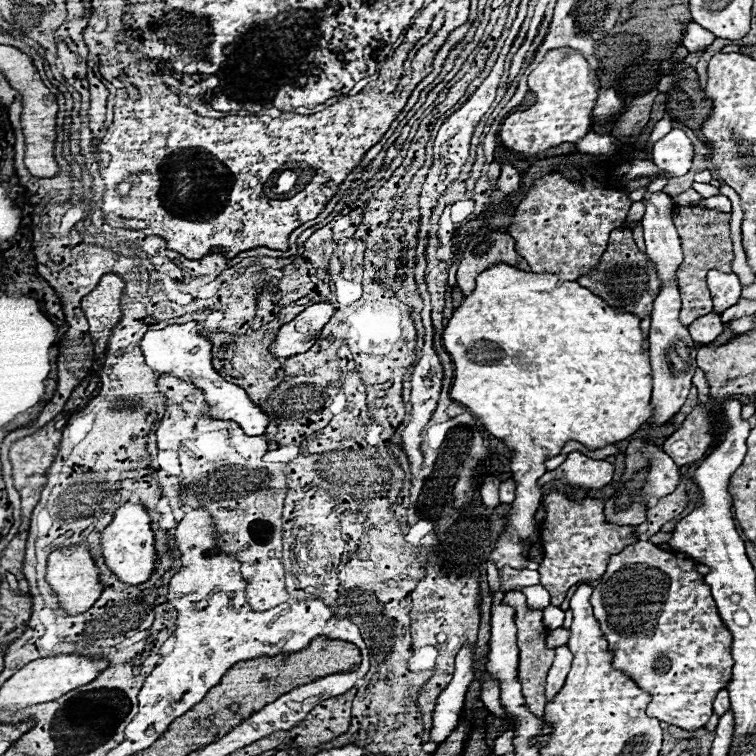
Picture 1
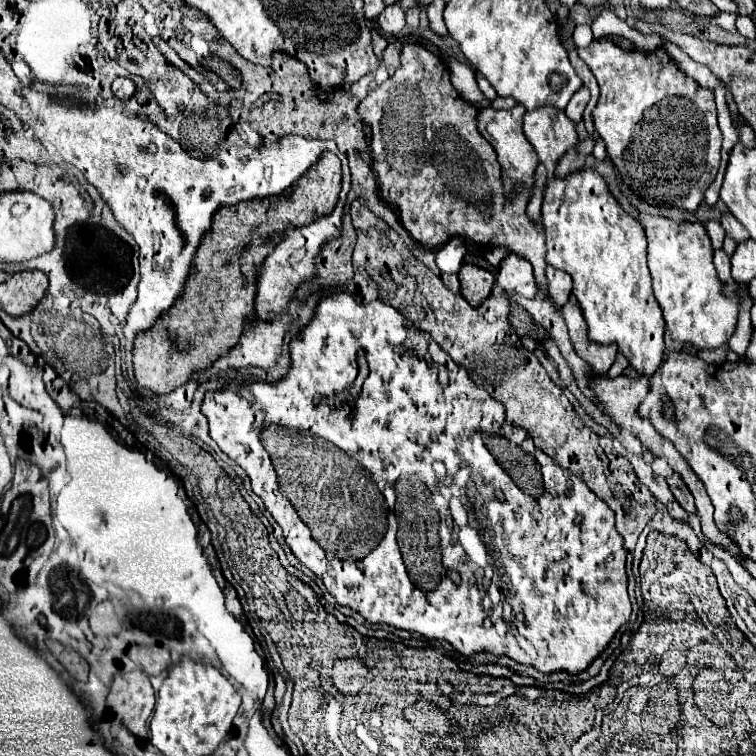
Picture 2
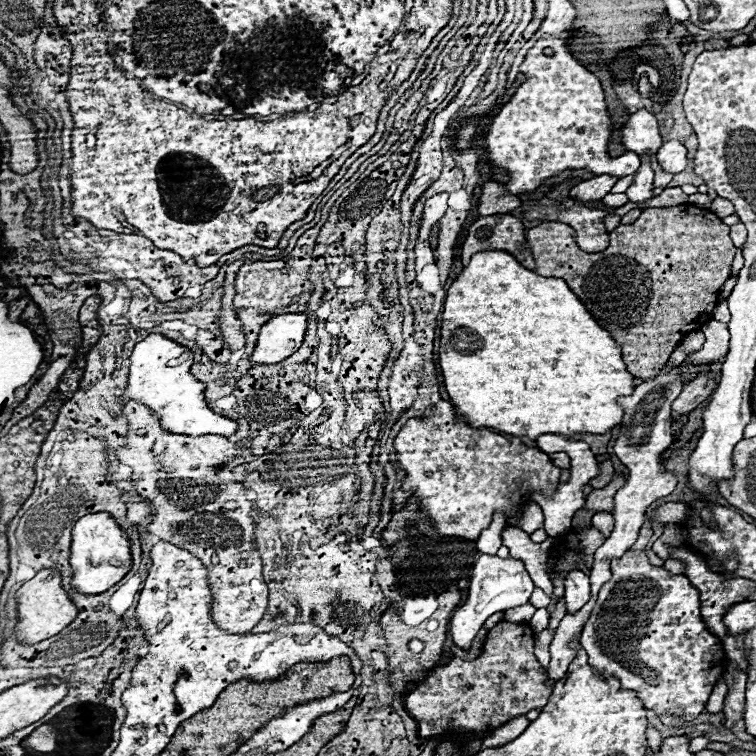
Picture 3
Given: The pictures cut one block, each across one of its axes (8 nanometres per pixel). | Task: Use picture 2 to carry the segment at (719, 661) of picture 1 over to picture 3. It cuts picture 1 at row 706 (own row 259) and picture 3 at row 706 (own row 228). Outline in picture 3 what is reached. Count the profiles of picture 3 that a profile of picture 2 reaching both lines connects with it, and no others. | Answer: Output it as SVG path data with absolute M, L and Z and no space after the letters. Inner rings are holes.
M628 550L612 562L612 578L600 588L596 606L584 624L580 644L588 652L588 662L602 676L616 676L624 690L634 690L644 700L646 710L694 720L704 712L710 692L728 666L720 638L704 624L700 614L700 592L684 574L670 574L648 560L646 550Z

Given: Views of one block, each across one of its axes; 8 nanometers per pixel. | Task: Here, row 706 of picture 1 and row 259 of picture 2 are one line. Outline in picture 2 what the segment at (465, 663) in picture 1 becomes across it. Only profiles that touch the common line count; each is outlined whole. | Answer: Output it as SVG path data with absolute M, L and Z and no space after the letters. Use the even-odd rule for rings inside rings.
M454 236L442 248L436 250L436 266L438 266L438 270L448 272L448 274L456 274L456 270L460 270L460 266L462 266L464 254L466 254L464 240L460 236Z

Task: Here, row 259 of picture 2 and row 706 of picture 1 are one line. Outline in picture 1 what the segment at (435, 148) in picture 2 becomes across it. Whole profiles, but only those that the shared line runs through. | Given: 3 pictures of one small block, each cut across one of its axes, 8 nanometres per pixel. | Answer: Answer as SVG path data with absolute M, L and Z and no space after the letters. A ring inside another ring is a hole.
M508 592L504 594L504 604L514 606L514 624L518 628L516 642L520 648L520 660L518 660L518 682L522 684L522 696L526 700L526 706L530 708L532 714L542 718L544 706L546 706L546 696L544 696L544 686L546 686L546 674L552 666L554 660L554 650L546 648L546 626L542 624L542 610L530 610L526 606L526 596L522 592Z

